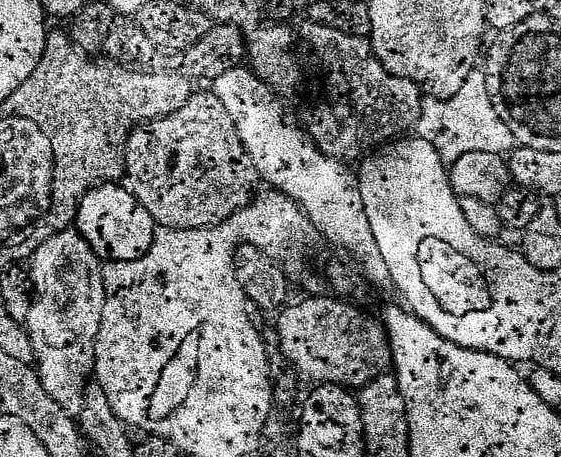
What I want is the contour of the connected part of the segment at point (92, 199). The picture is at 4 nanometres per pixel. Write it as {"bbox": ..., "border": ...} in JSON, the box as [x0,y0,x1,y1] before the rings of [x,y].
{"bbox":[76,185,156,263],"border":[[[94,185],[78,205],[76,231],[99,260],[127,263],[146,255],[154,244],[156,224],[148,209],[141,207],[125,186],[115,189]]]}

